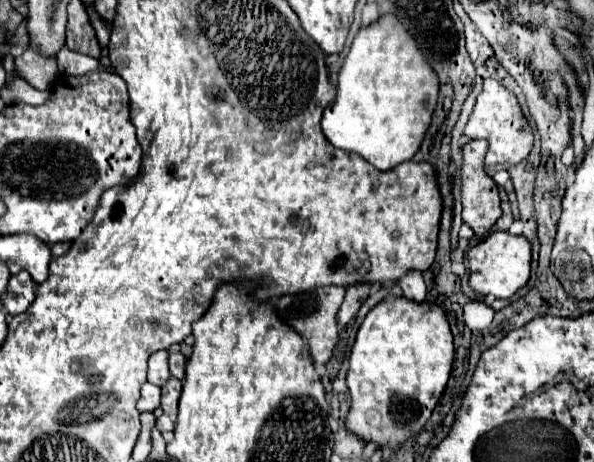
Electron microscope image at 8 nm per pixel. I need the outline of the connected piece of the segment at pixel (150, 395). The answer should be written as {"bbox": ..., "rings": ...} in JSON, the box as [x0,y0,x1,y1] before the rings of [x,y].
{"bbox":[138,382,160,412],"rings":[[[146,382],[142,386],[142,396],[138,400],[138,410],[140,412],[152,412],[158,406],[160,406],[160,388],[150,384],[150,382]]]}

